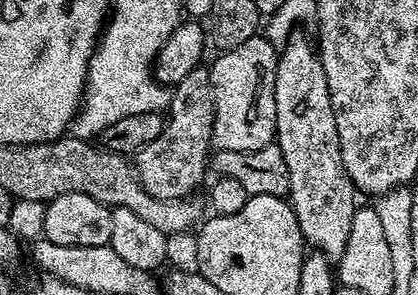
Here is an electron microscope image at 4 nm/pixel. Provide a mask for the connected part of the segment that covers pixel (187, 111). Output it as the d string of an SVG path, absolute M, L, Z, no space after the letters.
M196 66L172 87L163 132L135 155L137 178L148 194L159 200L179 200L198 193L211 158L214 116L209 70Z

